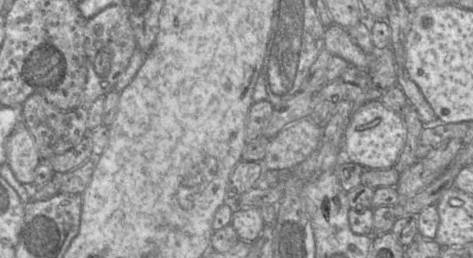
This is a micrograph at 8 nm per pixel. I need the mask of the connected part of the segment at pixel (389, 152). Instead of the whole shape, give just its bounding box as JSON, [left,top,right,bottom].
[344,100,407,169]

